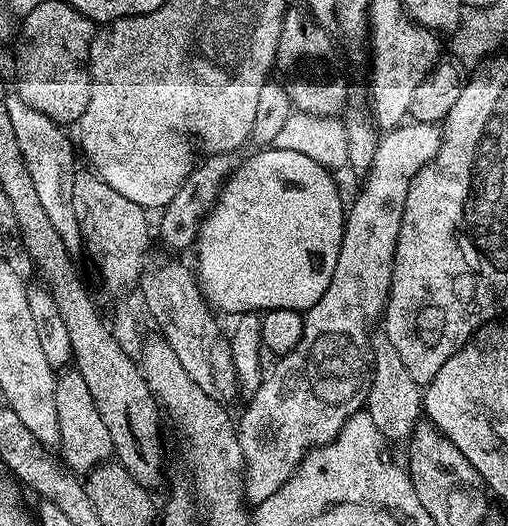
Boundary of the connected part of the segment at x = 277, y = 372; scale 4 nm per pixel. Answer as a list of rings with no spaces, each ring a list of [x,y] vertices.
[[[405,121],[381,135],[375,149],[375,161],[371,161],[371,169],[363,176],[365,191],[359,192],[357,200],[348,208],[339,261],[335,261],[335,273],[331,273],[331,285],[327,285],[327,293],[323,293],[323,297],[319,297],[319,301],[315,301],[315,305],[304,312],[305,324],[299,345],[295,345],[291,353],[280,356],[270,371],[268,368],[261,384],[248,396],[249,404],[241,419],[239,415],[236,420],[237,440],[245,462],[245,498],[250,504],[267,501],[271,493],[276,493],[293,476],[307,452],[331,442],[341,432],[346,421],[364,408],[373,380],[374,352],[371,350],[369,319],[380,320],[389,299],[399,225],[409,184],[439,153],[442,134],[442,128],[436,123]]]

